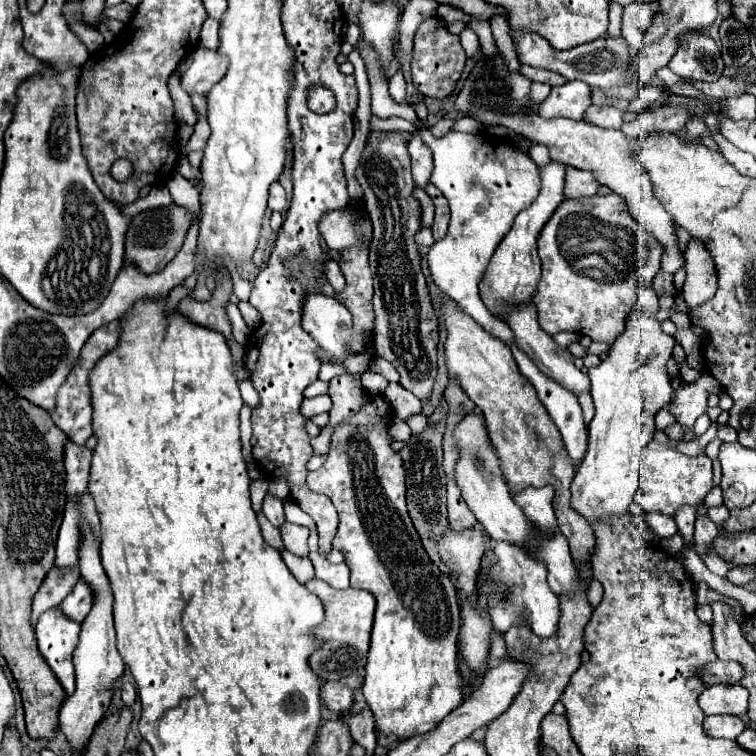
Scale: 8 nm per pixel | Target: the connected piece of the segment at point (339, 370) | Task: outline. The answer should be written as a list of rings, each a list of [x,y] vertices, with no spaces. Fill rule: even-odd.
[[[323,364],[323,366],[321,366],[321,372],[319,372],[319,380],[329,382],[329,380],[338,374],[345,374],[345,368],[343,368],[341,364]]]

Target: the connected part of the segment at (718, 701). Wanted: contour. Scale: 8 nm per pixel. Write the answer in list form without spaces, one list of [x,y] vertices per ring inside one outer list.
[[[717,684],[707,686],[697,698],[705,716],[713,714],[745,714],[749,692],[741,684]]]

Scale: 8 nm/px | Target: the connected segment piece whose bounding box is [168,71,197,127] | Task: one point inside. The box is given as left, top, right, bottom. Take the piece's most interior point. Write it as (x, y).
(184, 113)

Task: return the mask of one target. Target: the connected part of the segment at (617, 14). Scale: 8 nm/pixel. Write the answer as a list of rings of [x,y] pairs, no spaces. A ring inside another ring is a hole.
[[[609,4],[609,34],[611,36],[619,36],[619,26],[621,26],[621,10],[623,6],[621,4]]]

